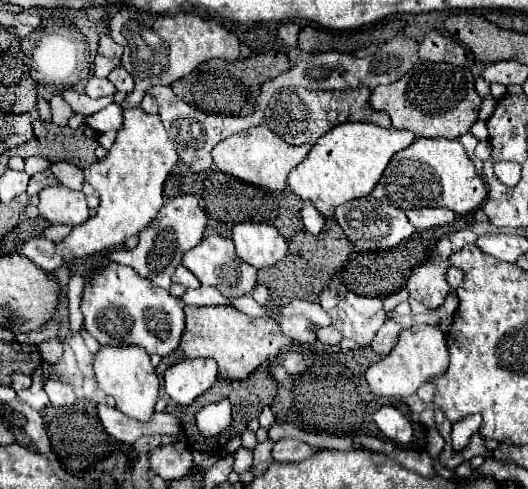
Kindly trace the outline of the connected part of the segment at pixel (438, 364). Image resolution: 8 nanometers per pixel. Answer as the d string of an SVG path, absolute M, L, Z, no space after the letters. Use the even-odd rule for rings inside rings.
M412 326L400 334L396 348L386 358L382 358L380 362L368 368L366 380L372 392L378 396L408 398L416 394L420 386L444 374L446 366L448 366L448 346L446 346L446 336L440 332L440 328L438 326Z

